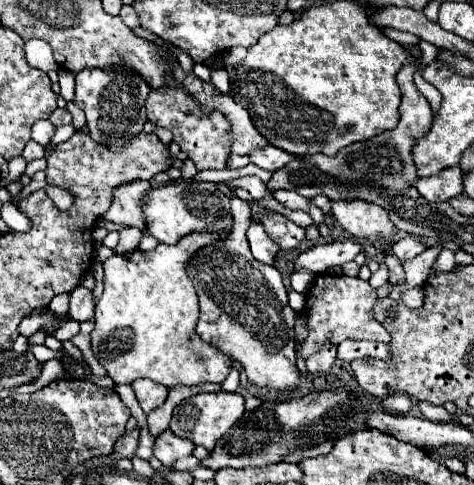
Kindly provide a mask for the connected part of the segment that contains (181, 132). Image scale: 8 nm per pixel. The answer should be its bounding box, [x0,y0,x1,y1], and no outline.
[148,81,230,169]

